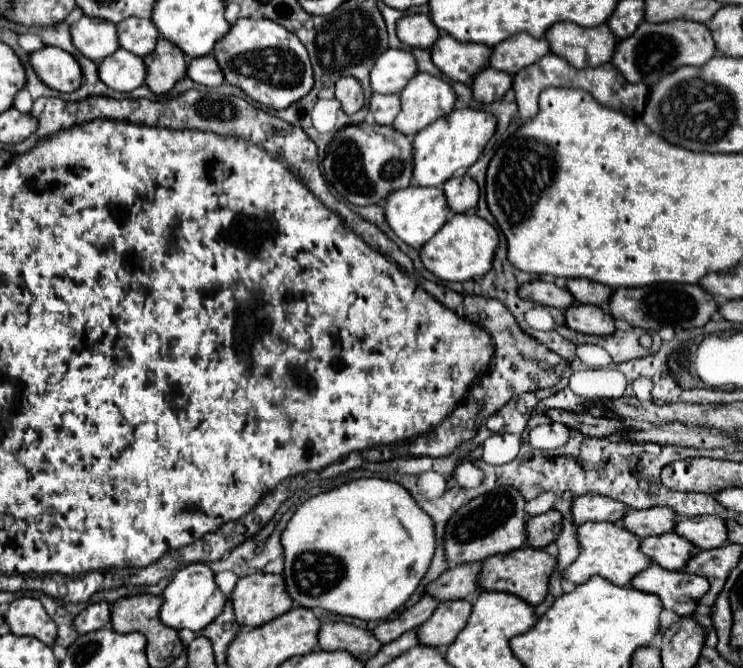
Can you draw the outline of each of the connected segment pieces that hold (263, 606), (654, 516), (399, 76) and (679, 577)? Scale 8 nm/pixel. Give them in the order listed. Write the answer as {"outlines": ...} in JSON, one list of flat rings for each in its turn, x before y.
{"outlines":[[[255,572,239,578,233,590,233,610,241,626,263,626,273,618,277,618,279,614,289,612,291,606,293,606,293,600,291,596,287,596,287,590,283,588,283,574]],[[655,506,647,510,629,510,623,518,623,528,631,530,639,538,647,536,657,536,655,530,669,530,675,528,675,518,677,514,671,512,671,508]],[[389,48,377,58,371,70,371,88,375,94,399,94,415,74,417,64,413,54]],[[651,564,647,570,639,572,631,580,631,586,643,592,657,594,661,598,663,608,673,610,679,616,695,612,699,600,703,598,703,594,707,594,709,588,703,576,695,576,683,570,665,570,657,564]]]}

